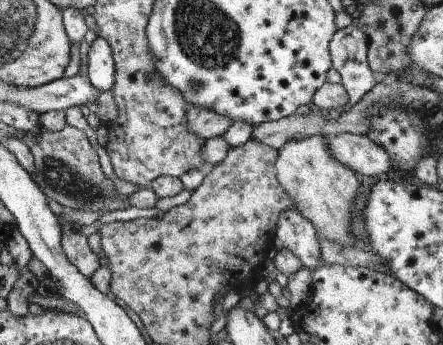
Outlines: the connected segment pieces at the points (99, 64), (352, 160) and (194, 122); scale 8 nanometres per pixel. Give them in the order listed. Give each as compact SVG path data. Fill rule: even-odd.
M101 37L94 40L88 52L88 76L99 93L112 92L115 84L115 63L108 42Z
M341 133L326 137L331 156L362 176L385 177L391 170L389 155L367 135Z
M188 106L186 116L187 130L198 139L204 140L220 137L231 126L232 122L215 111L202 109L200 106Z

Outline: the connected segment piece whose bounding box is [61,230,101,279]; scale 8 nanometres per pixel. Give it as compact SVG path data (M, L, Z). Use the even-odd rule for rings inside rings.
M62 230L61 246L67 260L86 278L90 279L100 268L99 256L89 246L88 238L80 233Z

